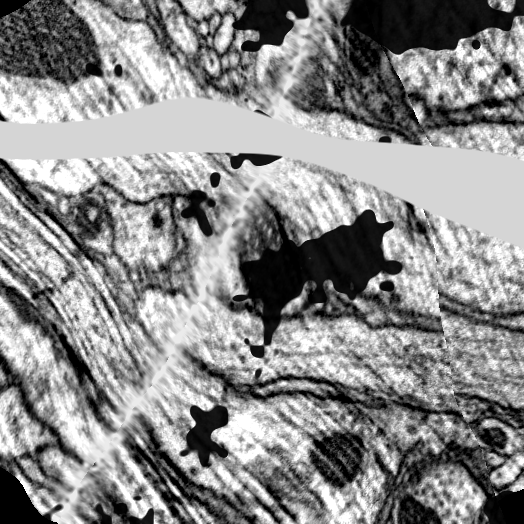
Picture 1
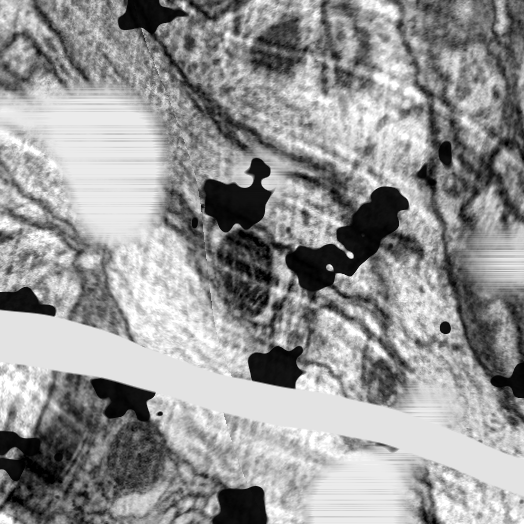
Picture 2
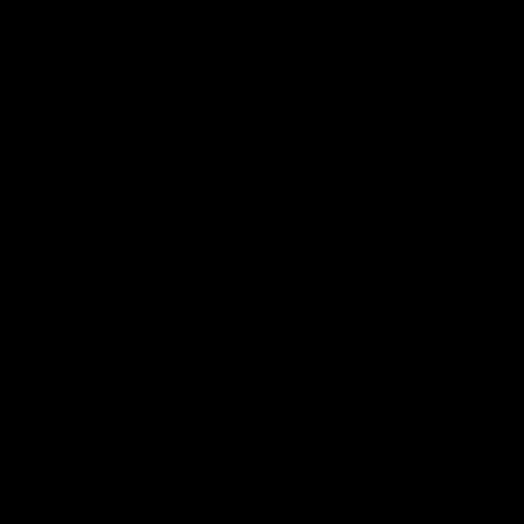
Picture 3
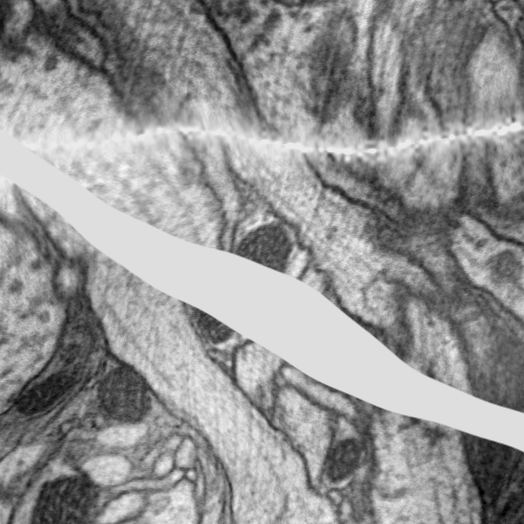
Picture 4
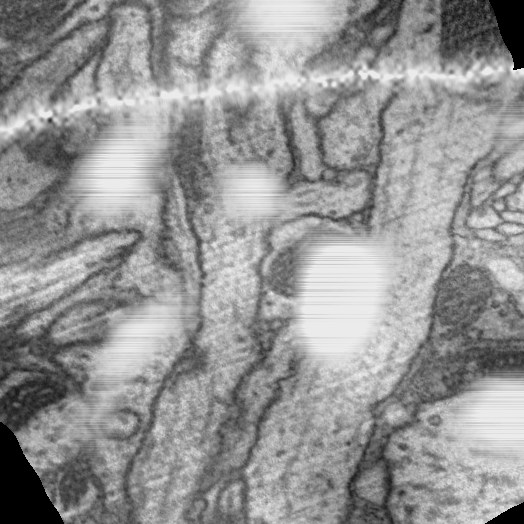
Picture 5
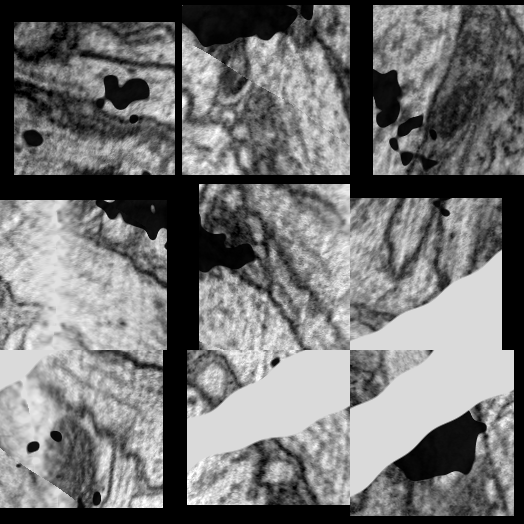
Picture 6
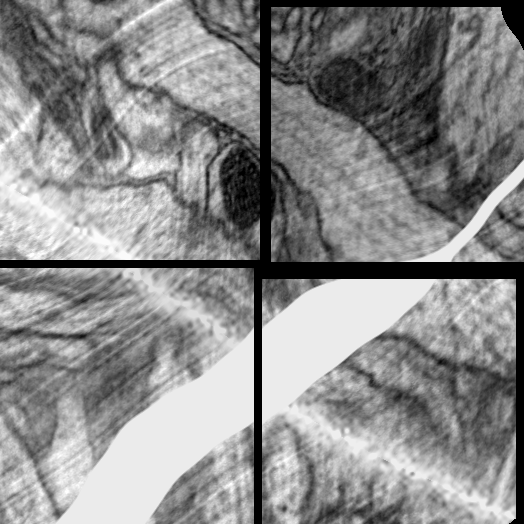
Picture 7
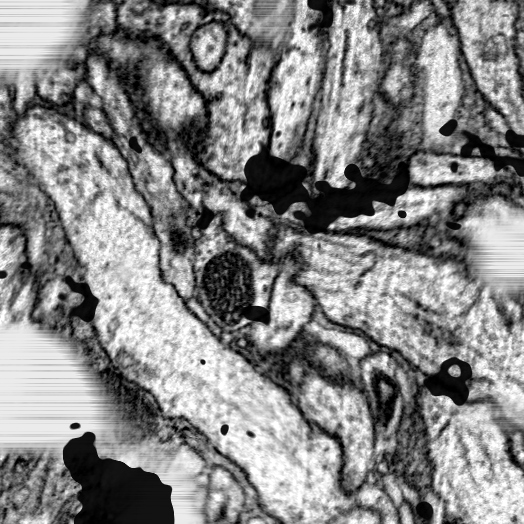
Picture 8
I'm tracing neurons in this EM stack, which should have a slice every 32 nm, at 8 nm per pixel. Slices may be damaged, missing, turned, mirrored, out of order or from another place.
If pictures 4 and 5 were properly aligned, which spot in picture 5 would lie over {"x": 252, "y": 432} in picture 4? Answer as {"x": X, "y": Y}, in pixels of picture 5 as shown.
{"x": 404, "y": 173}

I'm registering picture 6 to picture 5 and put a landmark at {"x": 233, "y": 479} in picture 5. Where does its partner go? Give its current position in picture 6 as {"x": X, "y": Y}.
{"x": 264, "y": 278}

